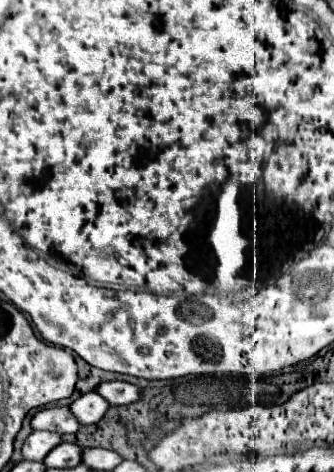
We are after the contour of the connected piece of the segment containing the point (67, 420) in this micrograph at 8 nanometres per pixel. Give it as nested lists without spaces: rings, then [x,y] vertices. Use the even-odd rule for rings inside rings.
[[[48,407],[38,411],[32,419],[30,419],[32,429],[46,429],[46,431],[54,431],[54,433],[76,433],[78,431],[78,421],[70,415],[68,407]]]

